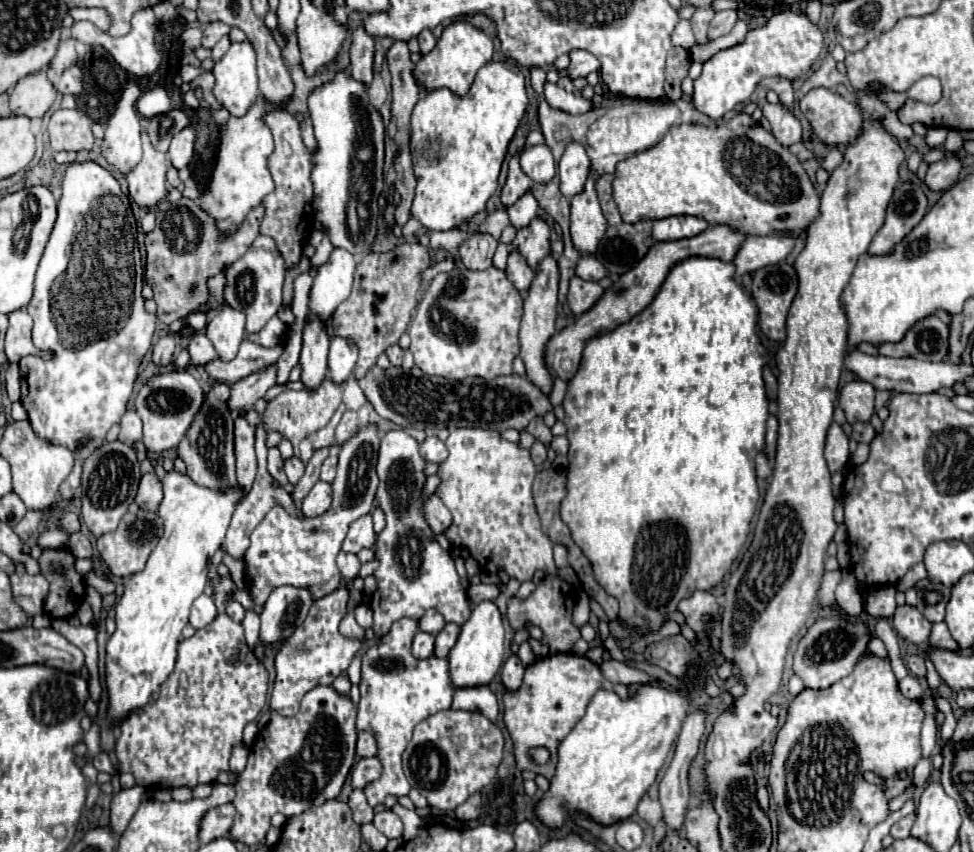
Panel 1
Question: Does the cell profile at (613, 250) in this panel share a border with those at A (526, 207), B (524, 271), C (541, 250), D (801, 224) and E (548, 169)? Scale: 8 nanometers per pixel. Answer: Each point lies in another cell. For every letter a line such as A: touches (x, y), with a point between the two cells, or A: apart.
A: apart
B: apart
C: apart
D: touches (618, 208)
E: apart

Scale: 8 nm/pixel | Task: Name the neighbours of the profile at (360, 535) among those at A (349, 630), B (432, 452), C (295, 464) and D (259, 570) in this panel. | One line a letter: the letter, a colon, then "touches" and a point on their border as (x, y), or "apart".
A: apart
B: apart
C: apart
D: touches (349, 527)

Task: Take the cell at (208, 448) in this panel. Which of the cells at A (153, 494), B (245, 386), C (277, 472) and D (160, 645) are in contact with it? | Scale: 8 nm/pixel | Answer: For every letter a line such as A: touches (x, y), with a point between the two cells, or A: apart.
A: apart
B: touches (228, 401)
C: apart
D: touches (207, 486)

